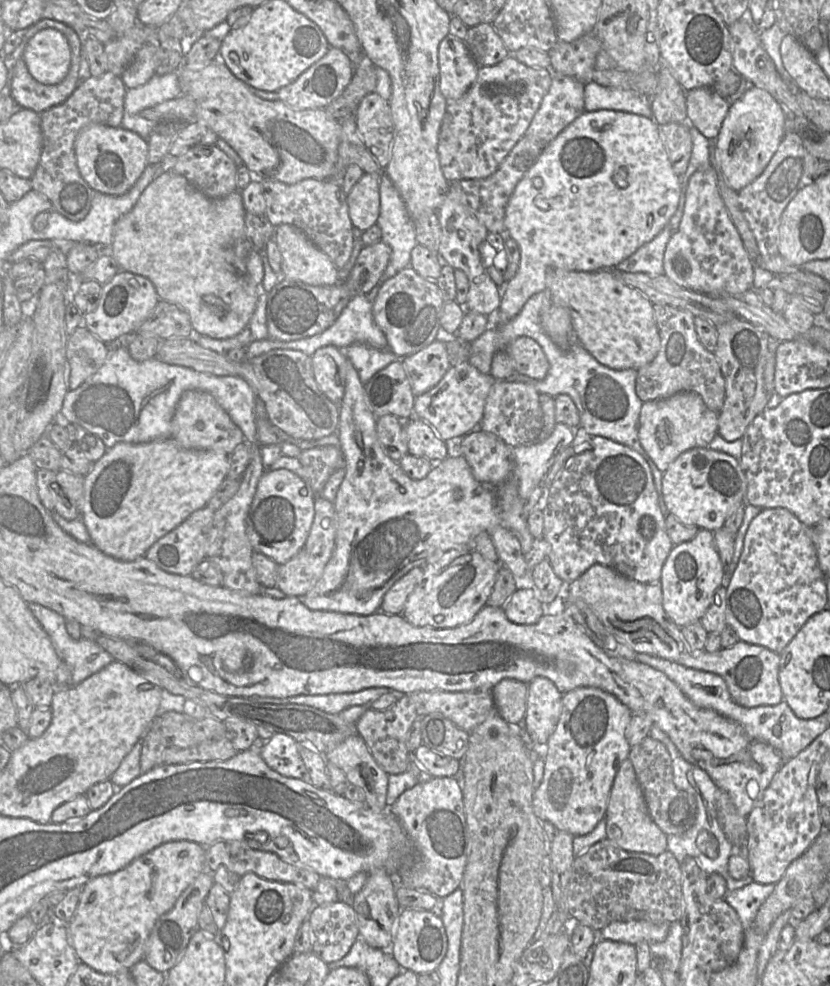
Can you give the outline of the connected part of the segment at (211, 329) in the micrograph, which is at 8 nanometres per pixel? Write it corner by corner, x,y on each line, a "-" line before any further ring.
162,170
142,192
131,211
121,216
115,223
113,242
109,252
115,258
122,270
148,278
154,284
157,295
161,300
173,303
182,308
189,315
193,333
215,339
231,338
239,334
245,327
249,327
249,322
256,309
261,291
260,286
254,283
247,271
246,273
240,273
235,270
234,247
237,243
246,240
245,213
241,190
237,189
221,198
211,198
191,185
184,176
177,174
172,170

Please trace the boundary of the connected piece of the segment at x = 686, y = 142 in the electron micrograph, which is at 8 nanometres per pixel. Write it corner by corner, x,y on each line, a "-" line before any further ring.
668,123
659,126
660,135
672,165
678,176
683,175
692,153
692,138
689,124

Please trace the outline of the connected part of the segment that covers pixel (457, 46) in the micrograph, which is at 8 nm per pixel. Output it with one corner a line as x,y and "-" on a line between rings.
448,34
438,48
440,91
447,101
461,98
477,77
479,66
463,40

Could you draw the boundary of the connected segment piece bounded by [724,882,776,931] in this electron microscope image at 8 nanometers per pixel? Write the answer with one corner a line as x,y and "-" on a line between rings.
752,882
725,894
724,900
736,911
744,931
751,926
759,908
771,895
775,885

